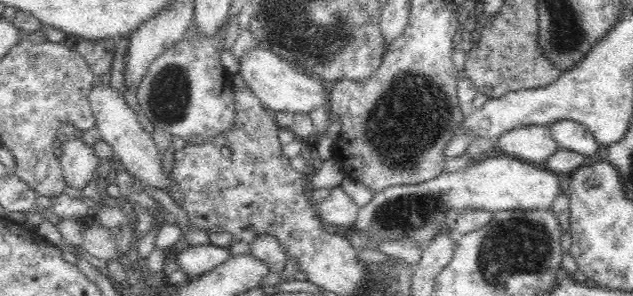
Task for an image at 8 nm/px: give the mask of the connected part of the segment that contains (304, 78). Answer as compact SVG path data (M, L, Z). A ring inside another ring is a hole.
M261 45L244 52L239 63L240 75L250 92L272 113L308 114L315 108L327 107L327 91L320 79L308 73L299 73L283 57Z

